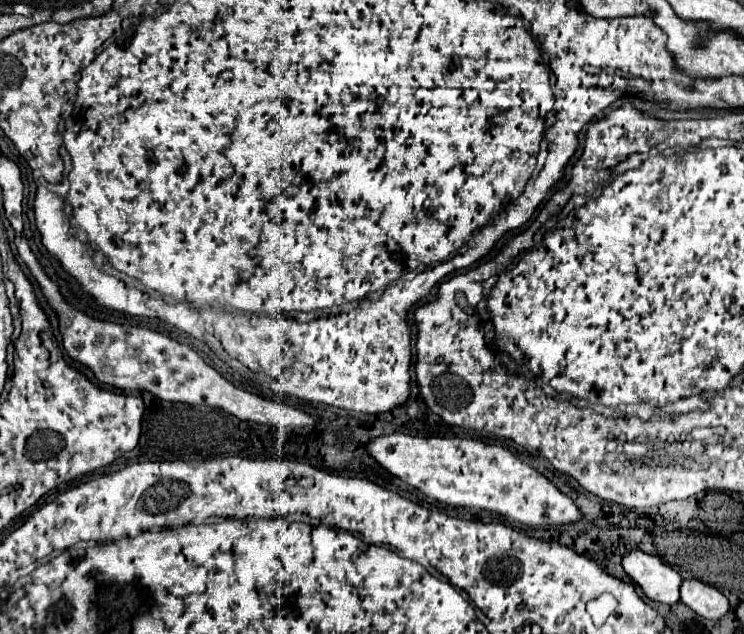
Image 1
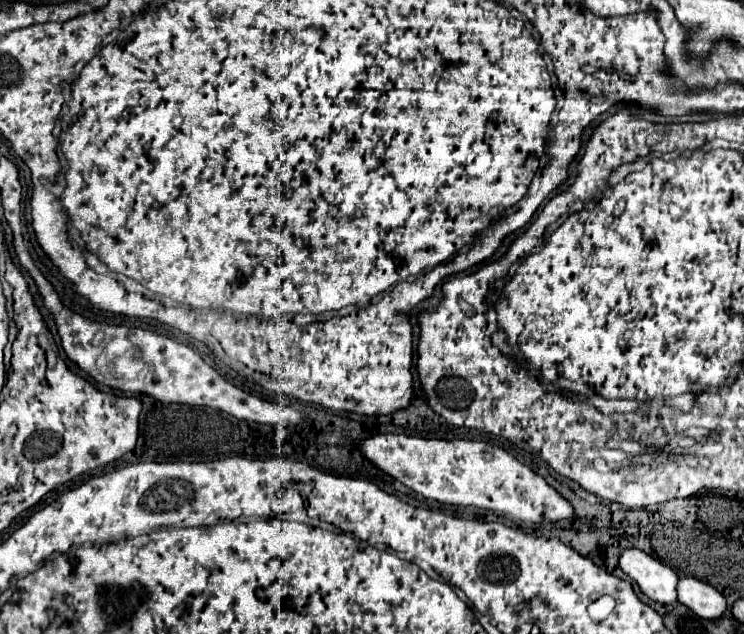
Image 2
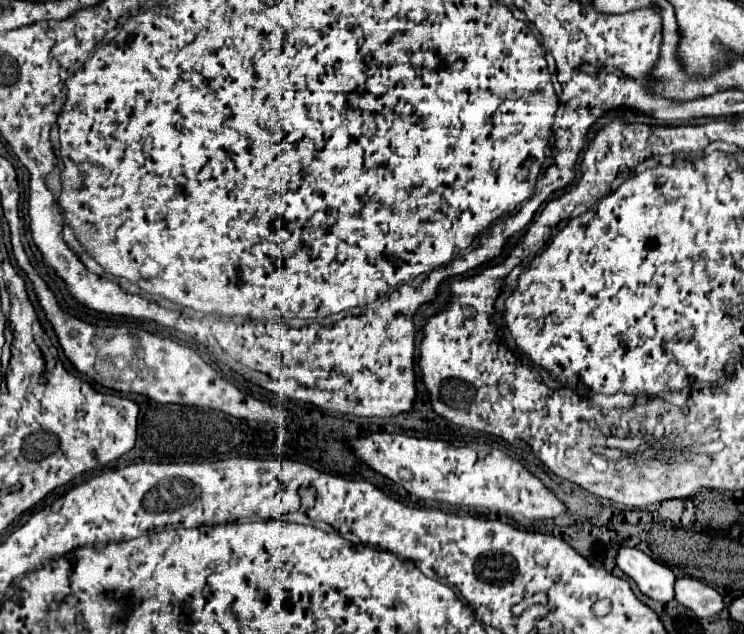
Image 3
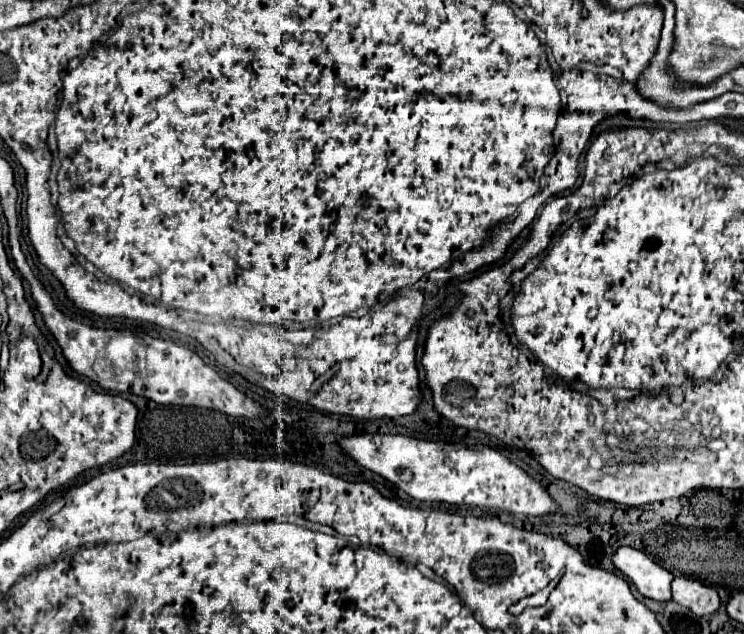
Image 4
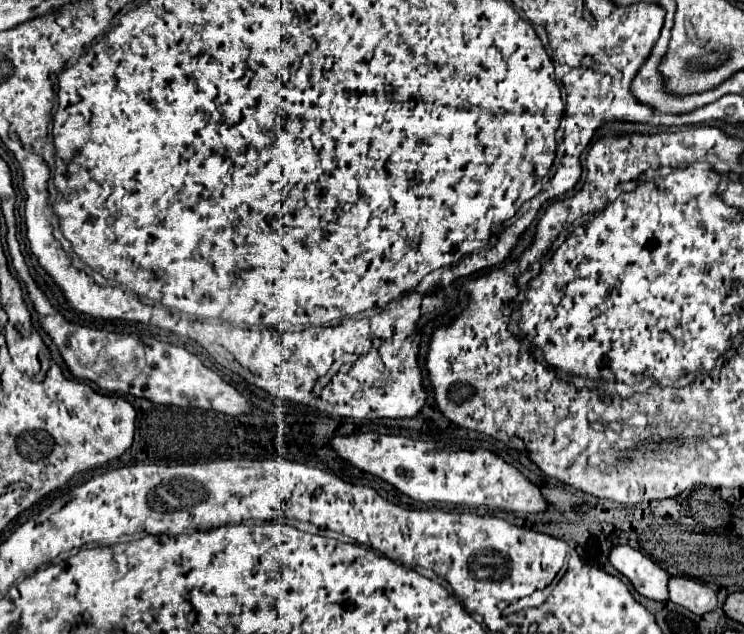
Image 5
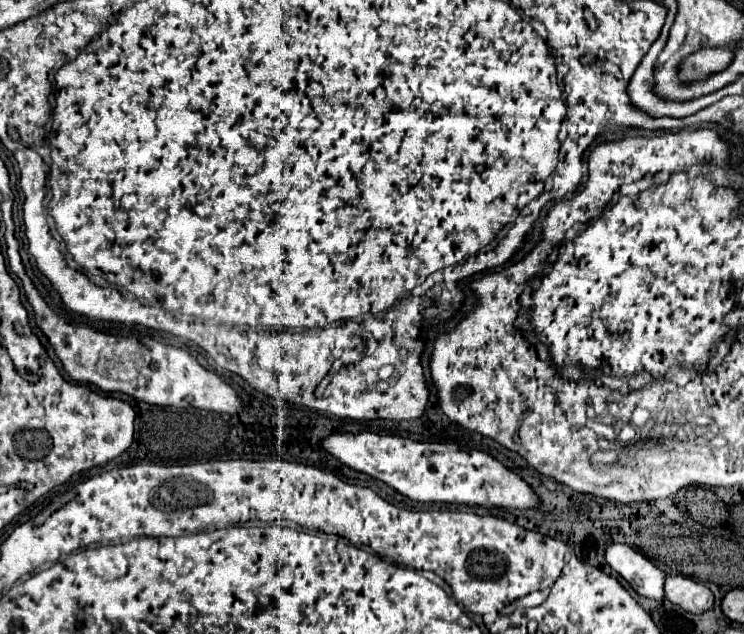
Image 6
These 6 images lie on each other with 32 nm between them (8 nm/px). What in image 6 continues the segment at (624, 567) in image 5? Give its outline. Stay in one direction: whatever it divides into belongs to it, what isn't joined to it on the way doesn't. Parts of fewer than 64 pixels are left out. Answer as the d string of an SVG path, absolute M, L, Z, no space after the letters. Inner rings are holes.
M610 544L604 550L608 566L618 572L640 596L664 600L664 572L658 570L646 556L626 544Z

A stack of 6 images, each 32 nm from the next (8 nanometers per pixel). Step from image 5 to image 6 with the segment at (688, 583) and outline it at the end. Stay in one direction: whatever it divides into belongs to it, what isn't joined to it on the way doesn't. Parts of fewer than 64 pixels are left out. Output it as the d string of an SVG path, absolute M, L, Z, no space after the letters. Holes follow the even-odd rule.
M680 574L666 576L664 590L666 590L666 600L692 614L702 614L714 606L714 594L710 592L708 586Z

